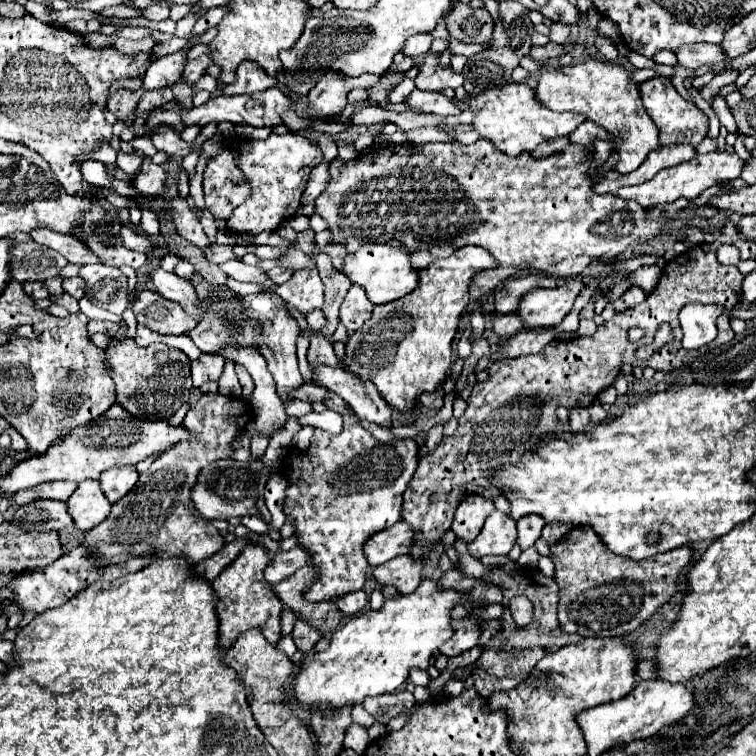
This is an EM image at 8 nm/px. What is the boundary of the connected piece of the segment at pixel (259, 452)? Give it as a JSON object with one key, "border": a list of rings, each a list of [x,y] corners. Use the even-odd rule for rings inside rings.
{"border":[[[253,436],[253,440],[251,440],[251,462],[261,460],[261,456],[265,454],[267,444],[269,444],[267,436]]]}

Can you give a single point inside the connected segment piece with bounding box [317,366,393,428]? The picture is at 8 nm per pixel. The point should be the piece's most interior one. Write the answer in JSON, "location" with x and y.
{"location":[362,396]}

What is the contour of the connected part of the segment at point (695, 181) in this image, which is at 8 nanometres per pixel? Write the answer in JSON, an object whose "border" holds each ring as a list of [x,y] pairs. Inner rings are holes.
{"border":[[[709,152],[703,156],[695,156],[689,162],[681,162],[677,166],[665,168],[661,170],[655,178],[651,178],[649,182],[637,184],[637,186],[627,186],[627,188],[619,188],[617,196],[623,200],[635,200],[641,206],[655,206],[655,204],[667,204],[667,202],[675,202],[677,198],[697,198],[705,188],[717,184],[717,182],[727,182],[727,180],[735,180],[739,178],[743,168],[743,160],[737,154],[727,154],[727,152]]]}

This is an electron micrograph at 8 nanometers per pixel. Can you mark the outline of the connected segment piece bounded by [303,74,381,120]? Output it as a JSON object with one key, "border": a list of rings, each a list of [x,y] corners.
{"border":[[[325,74],[321,82],[309,92],[307,120],[329,120],[341,116],[347,106],[347,92],[353,88],[369,88],[377,84],[380,75],[363,74],[358,78],[337,78],[337,74]]]}

